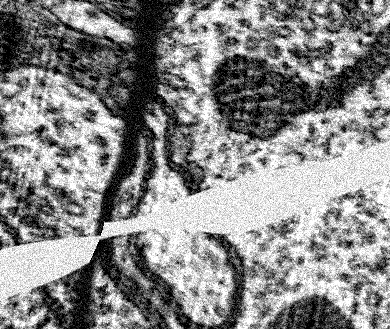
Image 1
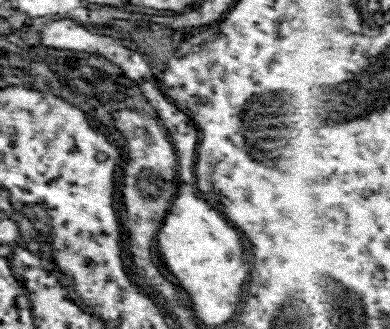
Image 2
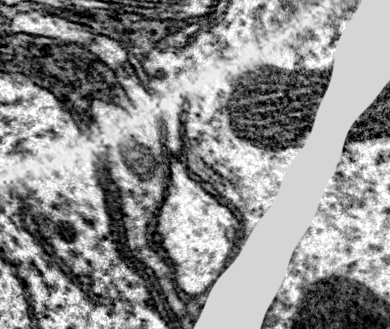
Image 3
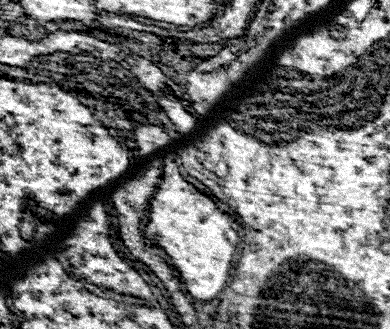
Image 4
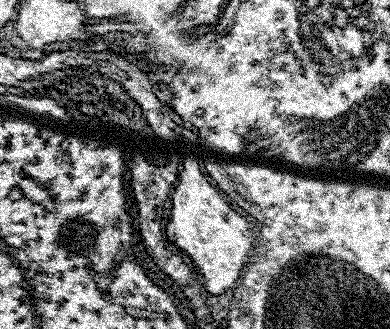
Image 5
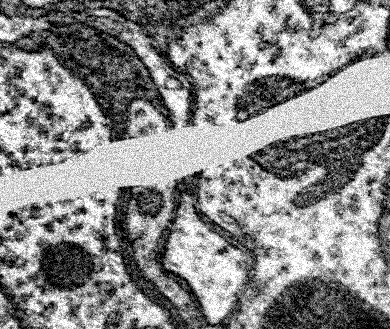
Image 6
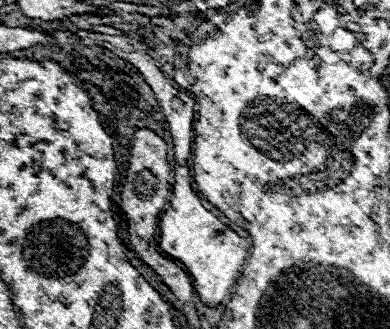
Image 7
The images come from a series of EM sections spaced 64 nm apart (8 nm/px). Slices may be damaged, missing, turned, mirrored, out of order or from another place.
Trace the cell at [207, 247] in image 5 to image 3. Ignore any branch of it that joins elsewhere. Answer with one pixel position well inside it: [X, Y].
[195, 232]

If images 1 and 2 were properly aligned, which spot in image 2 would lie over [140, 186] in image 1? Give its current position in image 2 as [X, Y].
[164, 207]

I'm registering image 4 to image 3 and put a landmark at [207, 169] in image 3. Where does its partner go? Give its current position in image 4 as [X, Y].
[202, 166]

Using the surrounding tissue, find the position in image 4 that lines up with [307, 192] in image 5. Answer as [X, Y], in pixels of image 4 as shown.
[288, 193]

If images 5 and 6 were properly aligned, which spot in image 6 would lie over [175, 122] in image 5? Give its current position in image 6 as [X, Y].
[170, 67]

